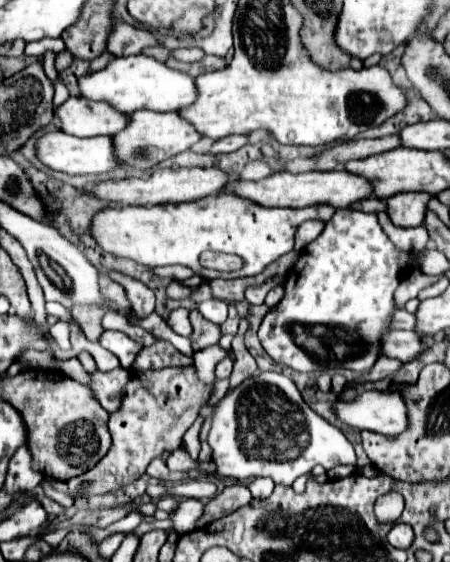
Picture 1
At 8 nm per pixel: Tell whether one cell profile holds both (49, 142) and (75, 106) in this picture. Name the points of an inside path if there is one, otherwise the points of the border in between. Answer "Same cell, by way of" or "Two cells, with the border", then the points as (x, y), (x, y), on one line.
Two cells, with the border (61, 130), (64, 131), (64, 133), (67, 133), (68, 135), (75, 135), (76, 137), (81, 138), (111, 136)

